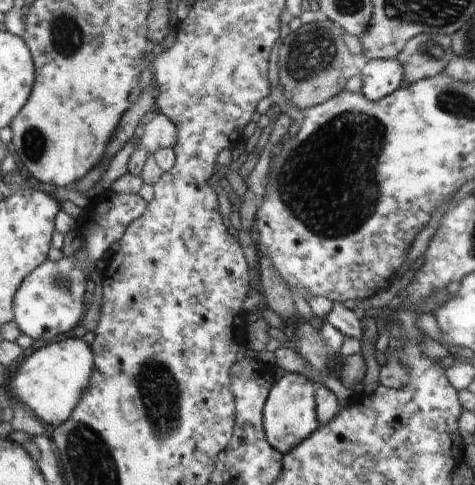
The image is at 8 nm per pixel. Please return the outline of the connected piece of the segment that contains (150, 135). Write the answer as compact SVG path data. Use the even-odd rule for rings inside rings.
M156 114L150 122L146 122L139 144L149 153L155 153L164 148L174 148L178 140L178 128L164 114Z

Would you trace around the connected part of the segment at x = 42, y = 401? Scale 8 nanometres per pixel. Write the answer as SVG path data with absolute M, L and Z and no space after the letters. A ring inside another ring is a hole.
M78 337L64 338L22 357L17 366L7 372L4 384L12 398L26 404L44 424L55 427L64 424L77 410L94 371L95 357L90 346Z

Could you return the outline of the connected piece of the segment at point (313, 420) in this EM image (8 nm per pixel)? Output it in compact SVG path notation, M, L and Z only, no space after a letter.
M300 373L286 374L274 384L270 391L269 400L264 406L265 435L269 443L278 452L288 454L302 440L306 440L318 430L320 421L317 419L316 385L312 384L306 375Z

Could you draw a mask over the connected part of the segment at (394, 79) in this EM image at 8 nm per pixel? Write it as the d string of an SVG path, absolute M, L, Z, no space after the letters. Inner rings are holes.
M396 58L370 60L363 65L359 75L362 79L362 94L378 102L402 84L402 80L405 80L405 67Z

